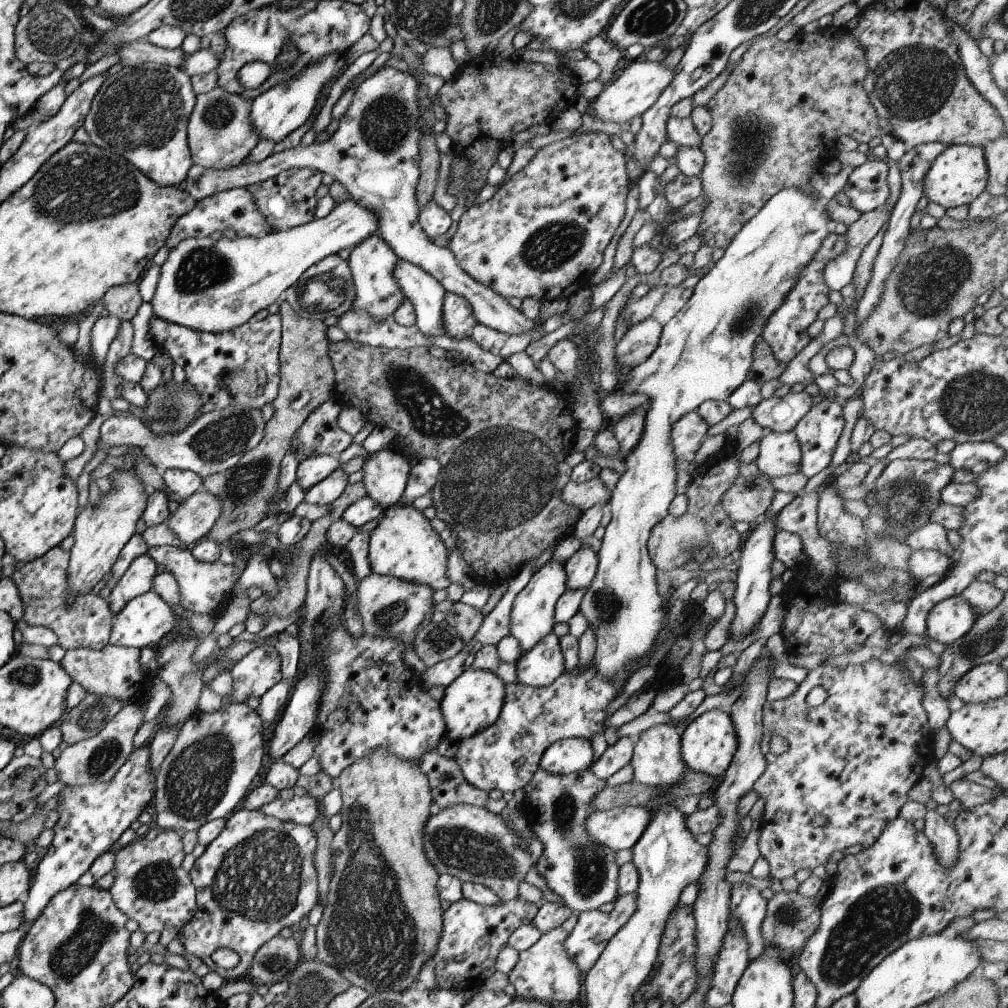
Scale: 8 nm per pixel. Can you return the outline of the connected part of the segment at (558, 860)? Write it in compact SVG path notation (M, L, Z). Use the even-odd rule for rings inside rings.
M539 768L533 774L531 780L523 787L524 801L531 804L531 808L535 811L535 817L529 823L530 830L542 844L541 855L535 863L536 872L544 879L549 891L559 896L562 903L570 911L597 910L602 904L614 902L618 897L618 866L615 863L615 853L611 849L597 844L595 840L591 840L587 836L587 830L585 830L587 816L591 812L595 812L595 808L591 808L591 798L595 794L599 794L603 788L605 788L605 780L597 778L595 774L588 772L587 769L561 776L549 774Z

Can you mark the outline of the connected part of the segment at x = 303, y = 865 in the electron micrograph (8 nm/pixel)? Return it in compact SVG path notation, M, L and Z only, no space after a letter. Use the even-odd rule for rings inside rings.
M245 809L237 810L231 813L225 818L225 824L223 830L219 832L219 836L216 836L204 849L204 852L196 859L191 868L188 870L193 888L195 889L195 906L191 918L178 930L175 940L183 946L186 953L197 957L211 972L216 972L221 976L223 981L232 981L245 976L246 970L255 956L255 952L259 950L260 946L263 946L271 937L278 934L282 928L290 927L292 924L297 924L303 916L309 914L309 910L317 904L318 892L316 872L314 867L314 852L316 848L316 834L312 830L311 826L303 826L295 824L294 822L281 822L276 818L265 816L260 810L250 811ZM217 948L228 948L237 954L238 962L235 968L224 969L214 964L211 960L211 954L217 950Z

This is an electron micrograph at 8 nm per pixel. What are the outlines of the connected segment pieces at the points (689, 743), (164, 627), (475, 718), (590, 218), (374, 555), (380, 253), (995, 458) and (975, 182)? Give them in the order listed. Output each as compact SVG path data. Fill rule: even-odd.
M718 707L711 709L691 720L680 735L680 755L687 769L707 774L711 778L720 778L729 766L733 754L737 750L735 728L727 709Z
M149 589L146 593L132 598L123 606L117 616L112 617L111 634L109 635L108 644L136 649L148 647L149 645L155 648L157 642L163 636L169 635L169 632L176 627L178 620L179 617L177 614L173 614L171 605L163 602L160 596L157 596L155 592Z
M467 668L463 670L451 684L448 684L438 701L439 712L445 725L444 736L453 742L469 738L480 730L491 726L499 716L503 706L505 683L501 682L495 674L486 670Z
M602 132L572 135L562 140L551 142L537 150L532 160L529 160L521 170L513 174L509 180L505 180L489 200L467 207L459 216L455 233L449 239L448 249L451 250L459 268L467 273L473 280L487 286L495 294L508 299L513 296L517 298L534 298L540 302L544 300L568 299L582 288L590 287L589 278L601 264L601 256L605 246L611 240L619 222L623 219L625 212L625 196L629 187L629 179L625 171L626 158L622 151L613 149L609 137Z
M398 501L383 509L377 521L375 528L369 532L368 562L371 573L425 584L433 591L446 589L450 585L445 576L447 550L421 510Z
M378 233L367 236L365 240L350 249L348 264L351 278L353 278L353 286L355 286L355 298L353 298L350 310L363 310L375 322L381 322L387 316L392 316L395 308L405 299L393 278L393 268L395 268L397 260L395 253Z
M992 441L956 444L948 453L948 465L955 470L967 470L975 475L995 466L1005 453Z
M971 144L949 145L935 158L925 174L922 195L929 202L939 204L945 209L961 204L968 205L986 187L986 180L987 166L982 147Z

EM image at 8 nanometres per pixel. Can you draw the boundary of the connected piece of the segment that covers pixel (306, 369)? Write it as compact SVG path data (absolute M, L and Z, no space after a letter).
M283 298L278 302L278 308L281 318L279 382L275 400L271 402L272 416L265 422L263 436L257 446L236 457L229 470L202 479L203 490L217 496L221 504L219 518L202 538L213 540L218 545L240 530L252 528L269 512L269 502L277 492L280 462L289 451L295 430L303 424L311 410L330 398L335 385L334 370L327 354L330 342L325 338L325 323L297 316Z

